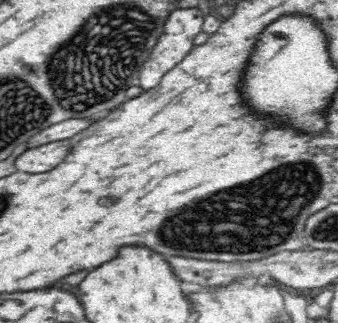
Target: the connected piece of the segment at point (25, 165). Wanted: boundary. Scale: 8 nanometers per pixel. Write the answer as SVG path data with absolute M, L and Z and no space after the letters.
M70 140L50 142L50 144L44 144L40 148L26 150L24 154L20 154L16 158L16 168L22 172L30 172L30 174L48 172L66 158L68 150L70 150Z

